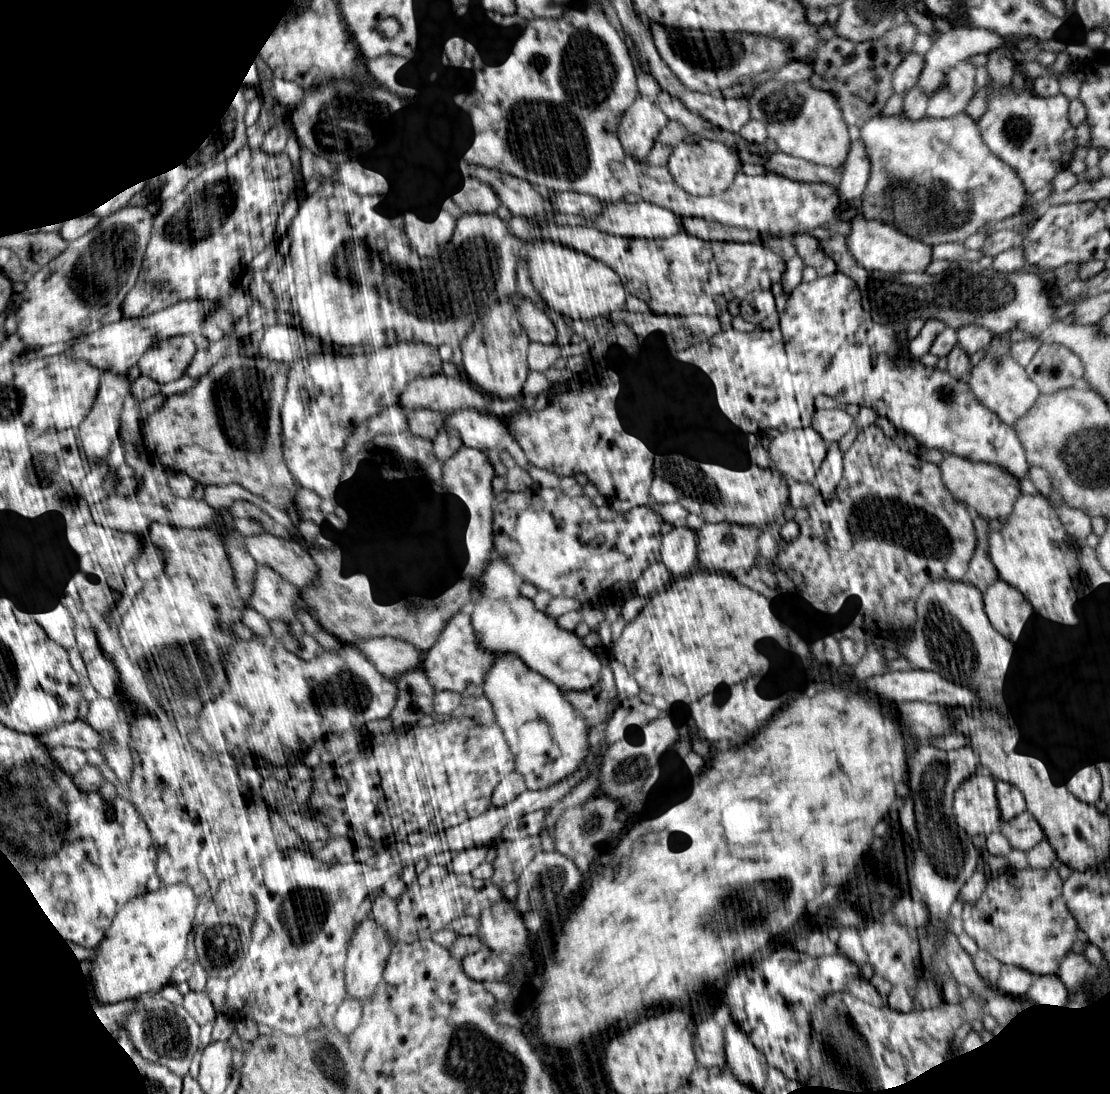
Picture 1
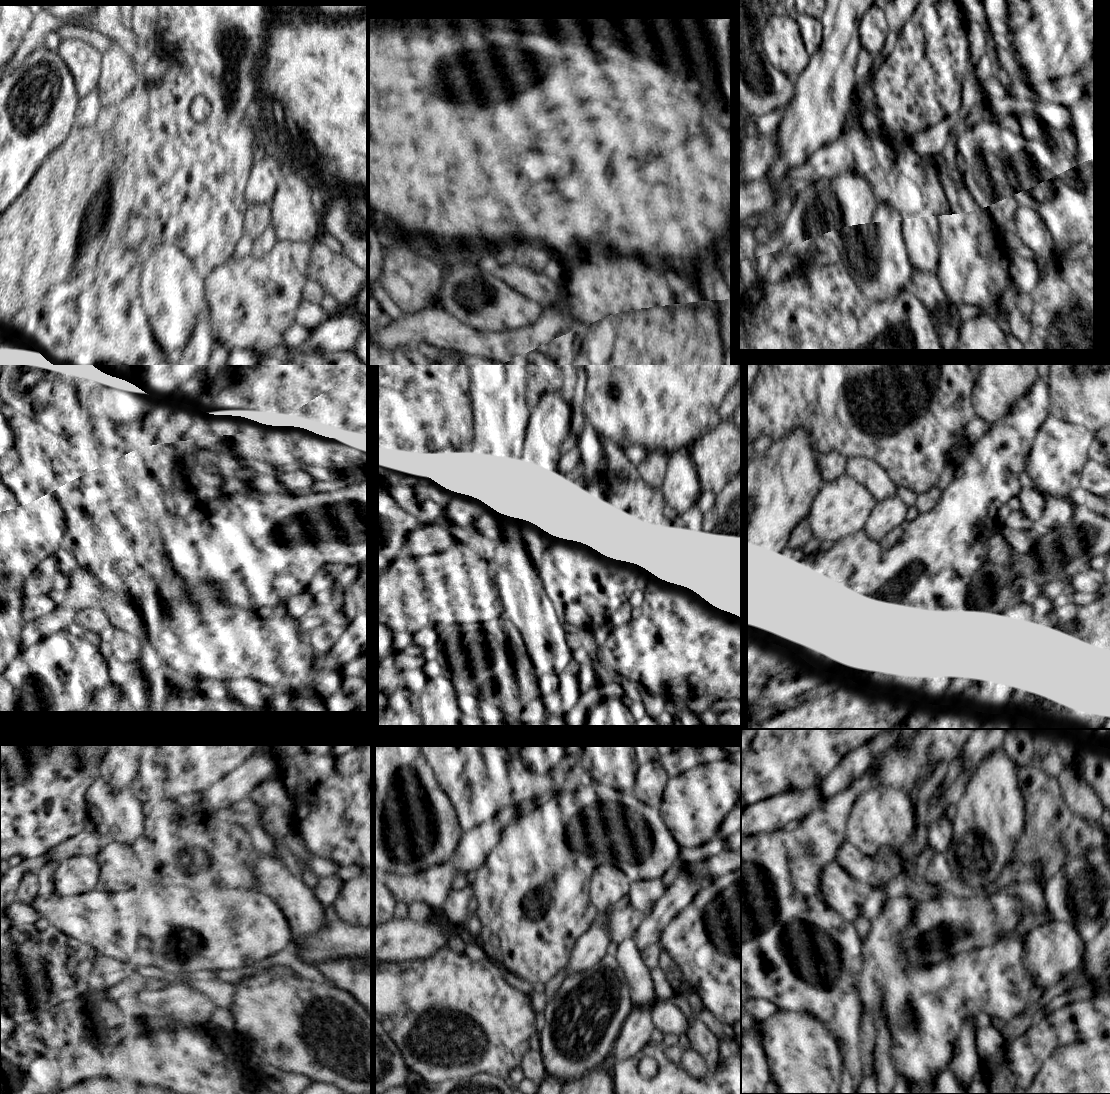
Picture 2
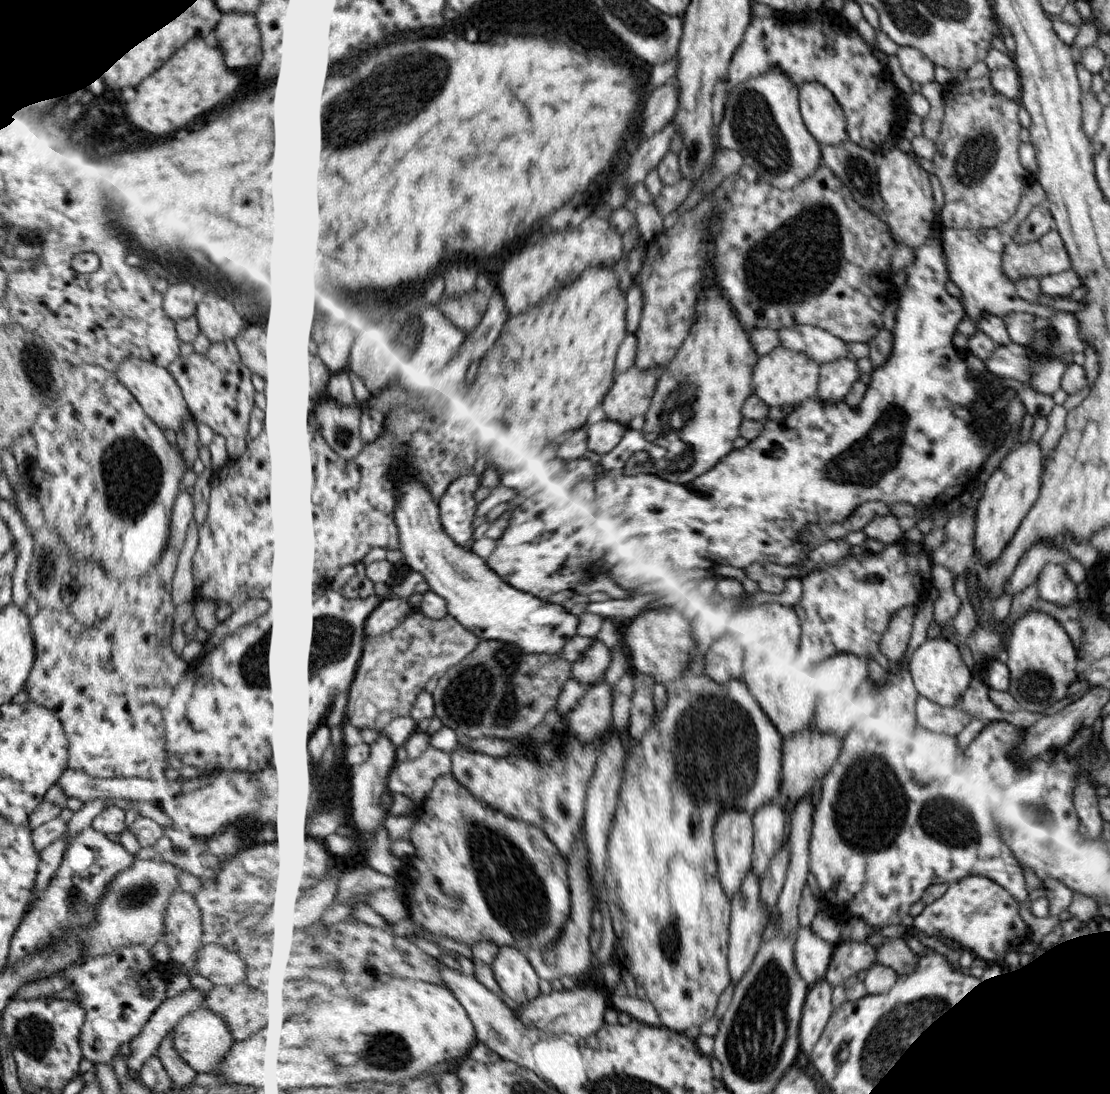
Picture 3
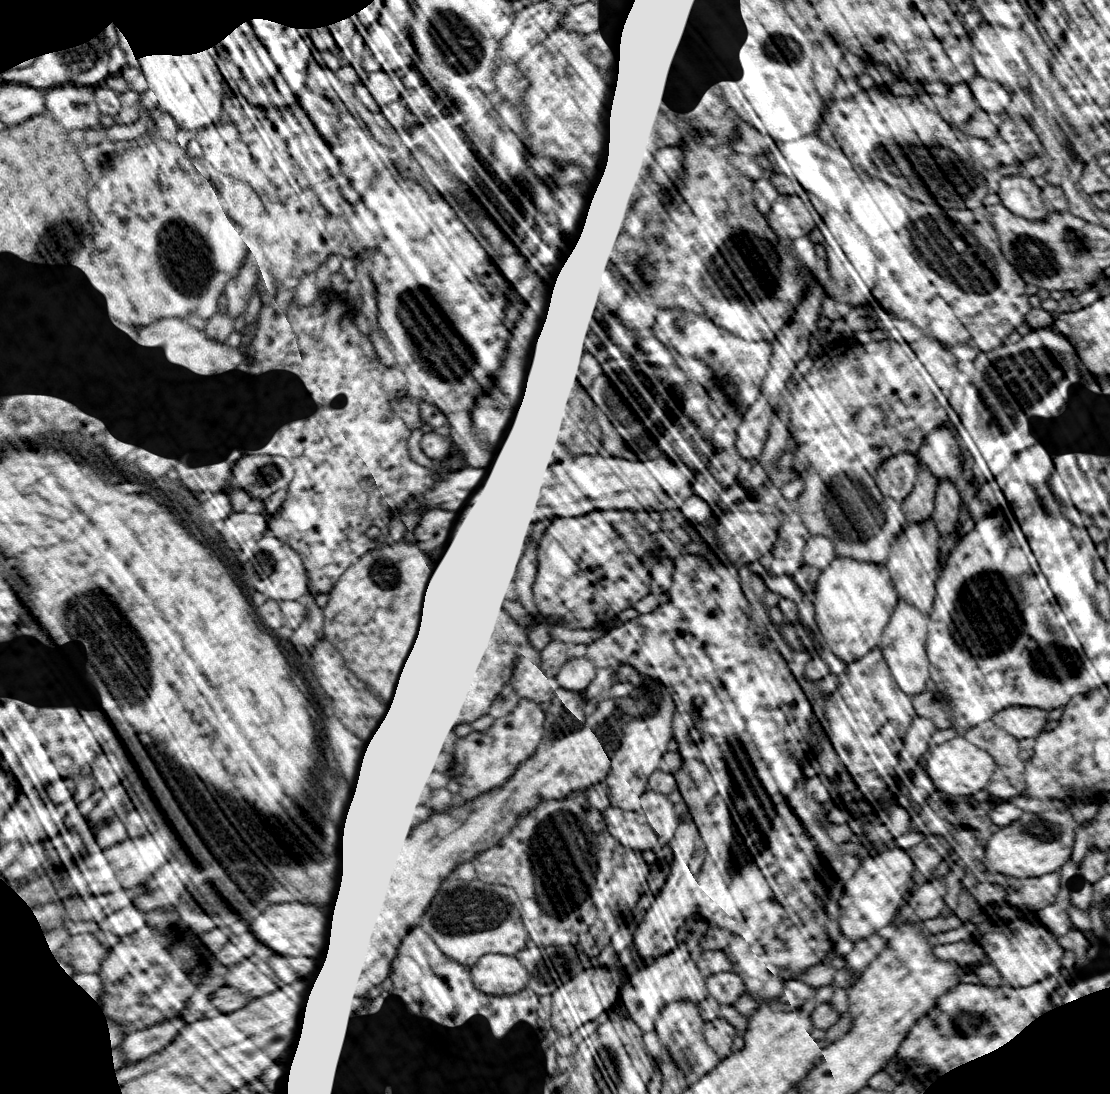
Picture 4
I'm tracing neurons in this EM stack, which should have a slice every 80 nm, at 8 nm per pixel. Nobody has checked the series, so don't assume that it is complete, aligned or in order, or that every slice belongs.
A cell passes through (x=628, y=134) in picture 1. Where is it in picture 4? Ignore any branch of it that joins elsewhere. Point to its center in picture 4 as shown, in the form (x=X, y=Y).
(x=1021, y=722)

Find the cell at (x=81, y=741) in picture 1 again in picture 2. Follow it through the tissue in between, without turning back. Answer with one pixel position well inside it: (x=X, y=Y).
(x=43, y=627)

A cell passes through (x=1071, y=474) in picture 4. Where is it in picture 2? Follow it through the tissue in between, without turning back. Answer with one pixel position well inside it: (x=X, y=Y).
(x=665, y=1015)

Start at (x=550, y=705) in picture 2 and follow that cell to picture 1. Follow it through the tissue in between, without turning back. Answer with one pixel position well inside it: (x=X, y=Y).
(x=483, y=431)

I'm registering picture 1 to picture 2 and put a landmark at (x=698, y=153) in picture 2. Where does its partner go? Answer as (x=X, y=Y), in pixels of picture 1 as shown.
(x=860, y=767)

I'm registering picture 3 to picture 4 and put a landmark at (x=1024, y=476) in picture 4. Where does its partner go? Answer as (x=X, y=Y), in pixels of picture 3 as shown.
(x=821, y=946)

